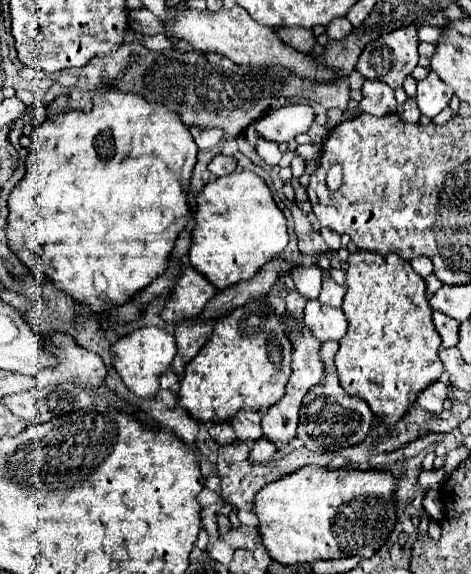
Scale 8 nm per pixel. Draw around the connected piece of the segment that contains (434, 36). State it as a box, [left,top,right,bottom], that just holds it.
[419,27,443,45]

